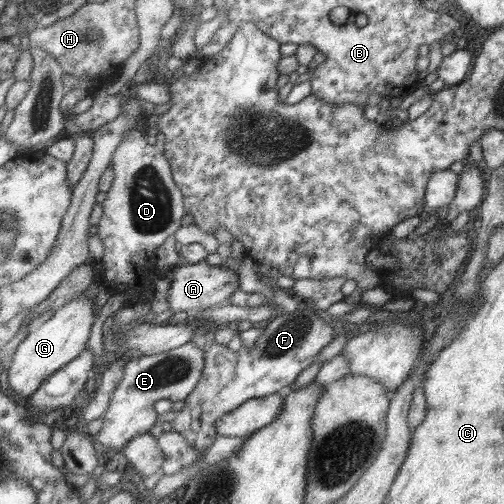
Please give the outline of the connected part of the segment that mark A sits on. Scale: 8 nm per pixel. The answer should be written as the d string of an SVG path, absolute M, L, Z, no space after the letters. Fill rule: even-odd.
M205 261L195 264L181 264L172 274L167 290L168 309L172 312L186 312L191 315L206 310L209 306L228 302L229 295L238 289L238 276L235 271L220 265L209 265Z

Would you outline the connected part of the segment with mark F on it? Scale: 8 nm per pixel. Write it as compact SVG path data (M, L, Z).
M301 302L291 313L281 312L280 316L267 322L263 333L257 337L257 342L251 347L241 346L235 352L227 349L225 345L211 342L209 330L201 330L201 327L199 330L195 329L195 332L191 333L189 342L193 342L197 348L203 348L203 370L196 387L184 398L184 406L179 411L175 411L175 417L170 422L172 431L185 438L193 450L204 451L217 436L217 420L223 414L235 410L246 400L284 392L287 386L297 378L299 372L314 362L319 350L323 349L331 339L333 339L333 329L329 325L329 319L323 318L322 312L315 310L310 302Z

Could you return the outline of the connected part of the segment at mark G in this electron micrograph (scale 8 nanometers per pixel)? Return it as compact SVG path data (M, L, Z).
M79 294L59 307L49 319L29 328L27 336L17 345L7 369L6 392L11 399L17 402L21 398L27 400L51 373L65 366L81 350L85 350L89 330L96 319L93 315L93 304L94 299Z

